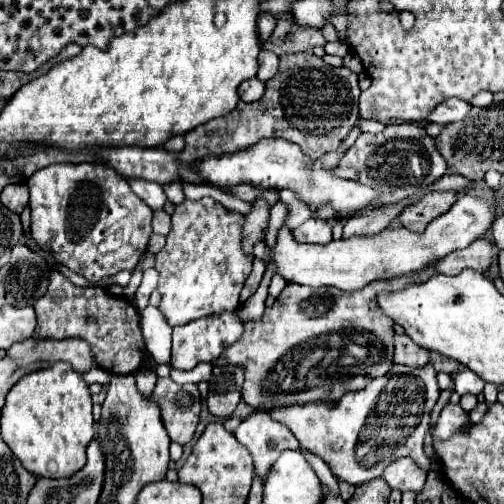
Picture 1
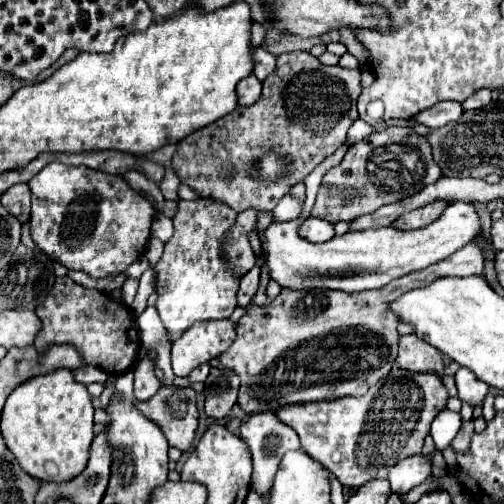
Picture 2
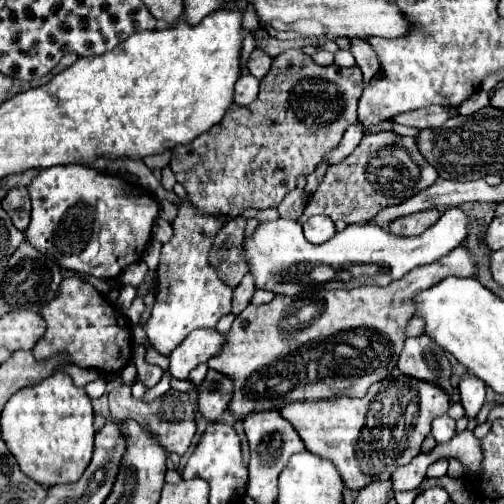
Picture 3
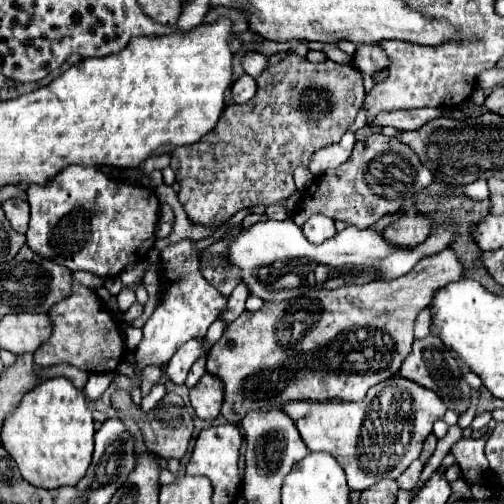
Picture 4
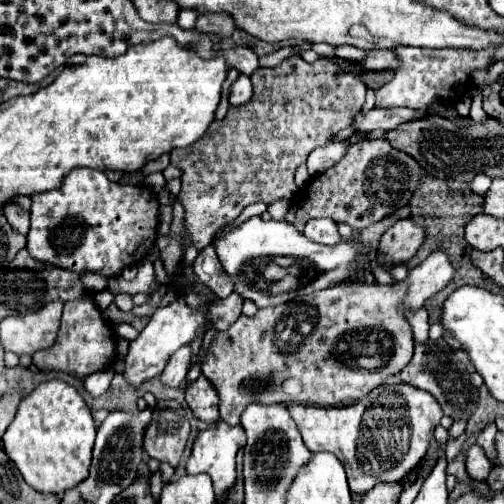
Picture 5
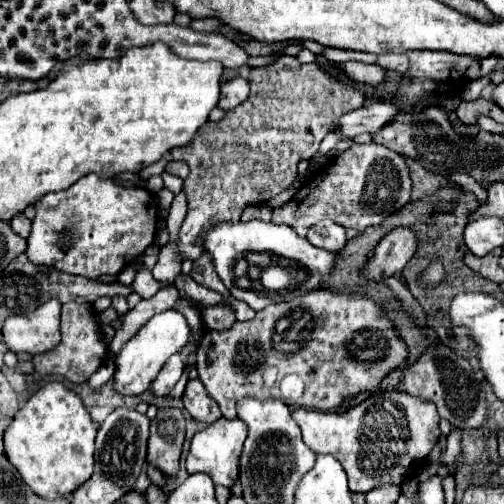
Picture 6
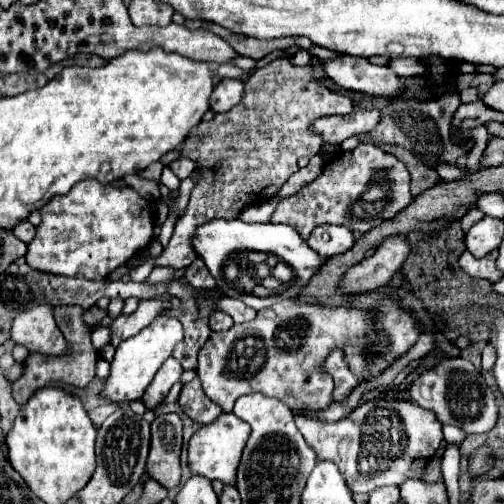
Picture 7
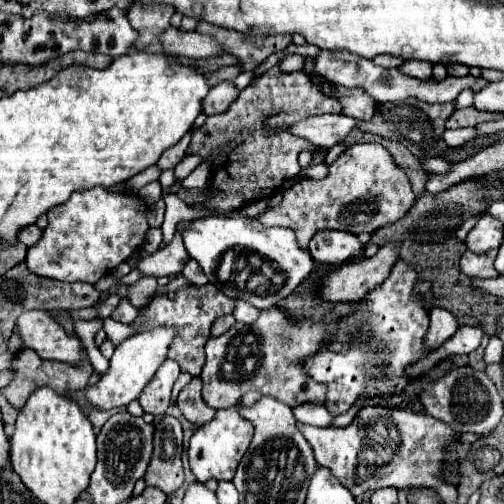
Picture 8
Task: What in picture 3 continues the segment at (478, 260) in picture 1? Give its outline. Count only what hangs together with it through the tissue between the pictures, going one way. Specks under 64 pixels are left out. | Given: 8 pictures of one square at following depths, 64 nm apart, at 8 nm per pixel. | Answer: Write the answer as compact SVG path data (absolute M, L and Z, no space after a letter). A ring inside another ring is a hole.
M454 248L444 258L418 266L404 274L400 280L388 286L358 286L350 290L326 290L310 288L304 296L286 298L276 296L264 306L248 306L224 336L222 350L208 360L208 368L226 374L234 382L234 394L228 410L240 420L252 412L280 410L284 404L296 400L328 400L328 398L362 398L374 382L384 380L396 368L402 354L406 336L406 326L414 316L412 298L442 282L444 278L474 276L476 266L466 248Z

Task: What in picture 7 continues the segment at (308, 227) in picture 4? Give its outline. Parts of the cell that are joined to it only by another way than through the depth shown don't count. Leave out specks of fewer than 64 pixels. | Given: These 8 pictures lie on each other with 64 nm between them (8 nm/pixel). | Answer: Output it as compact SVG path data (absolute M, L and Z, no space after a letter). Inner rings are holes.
M334 224L316 226L312 236L308 238L308 246L314 252L320 252L322 258L332 258L332 256L344 254L354 246L354 242L356 242L356 238L352 236L352 232L348 228L340 228Z

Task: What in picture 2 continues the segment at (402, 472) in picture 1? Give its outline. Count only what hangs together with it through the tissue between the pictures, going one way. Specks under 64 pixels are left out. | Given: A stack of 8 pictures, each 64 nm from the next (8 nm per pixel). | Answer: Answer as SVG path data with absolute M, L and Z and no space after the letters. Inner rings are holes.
M416 454L406 460L400 460L396 466L388 470L388 480L392 484L392 492L406 494L414 486L422 484L430 476L430 466L432 466L432 456L434 454Z

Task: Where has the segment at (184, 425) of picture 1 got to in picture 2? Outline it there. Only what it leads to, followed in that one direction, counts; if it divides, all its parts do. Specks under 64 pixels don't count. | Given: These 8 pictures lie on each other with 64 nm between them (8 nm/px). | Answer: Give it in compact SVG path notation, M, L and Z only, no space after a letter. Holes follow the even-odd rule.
M160 388L150 400L136 402L136 408L160 426L170 446L186 452L198 426L196 392L192 388Z

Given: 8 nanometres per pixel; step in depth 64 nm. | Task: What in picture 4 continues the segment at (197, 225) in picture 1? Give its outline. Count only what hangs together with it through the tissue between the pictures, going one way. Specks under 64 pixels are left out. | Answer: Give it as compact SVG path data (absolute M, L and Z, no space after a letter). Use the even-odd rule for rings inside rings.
M182 240L168 246L160 254L162 266L162 300L146 326L142 328L144 336L140 344L134 348L134 364L138 370L146 366L162 368L168 364L172 354L190 338L204 338L208 326L218 320L220 312L224 312L226 298L202 276L200 272L200 254L192 250L192 240Z

